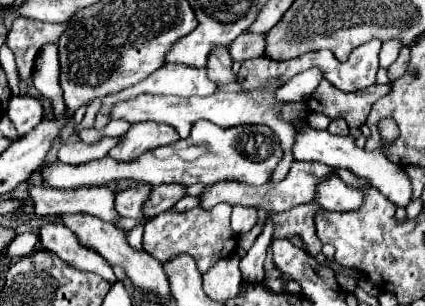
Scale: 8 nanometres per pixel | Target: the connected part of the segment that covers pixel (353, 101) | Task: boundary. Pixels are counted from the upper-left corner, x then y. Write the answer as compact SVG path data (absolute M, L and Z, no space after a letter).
M321 79L319 87L311 93L307 109L313 113L325 113L331 119L345 119L349 127L359 127L365 123L373 103L387 95L389 85L371 85L367 89L343 93L329 81Z

